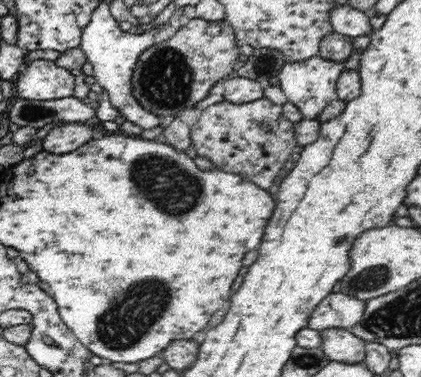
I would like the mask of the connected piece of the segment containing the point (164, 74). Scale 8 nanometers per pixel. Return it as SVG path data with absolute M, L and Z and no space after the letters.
M190 19L174 34L165 35L141 52L131 77L133 98L161 119L174 119L185 109L196 107L217 82L233 76L237 57L239 43L227 20Z

